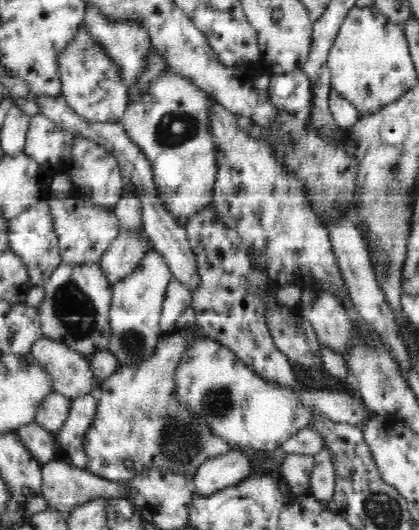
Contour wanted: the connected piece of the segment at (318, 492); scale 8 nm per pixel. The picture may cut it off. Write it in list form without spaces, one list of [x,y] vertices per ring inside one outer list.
[[[323,447],[320,453],[313,455],[314,465],[311,472],[309,494],[321,502],[329,502],[335,489],[335,466],[331,452]]]

